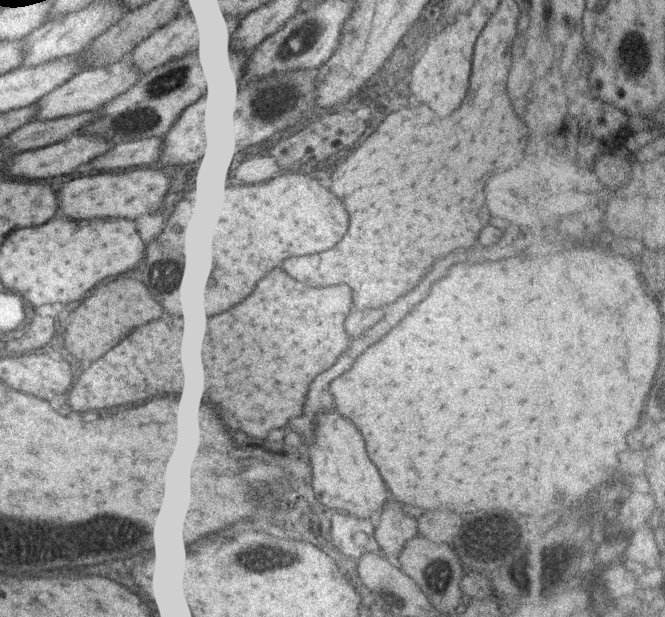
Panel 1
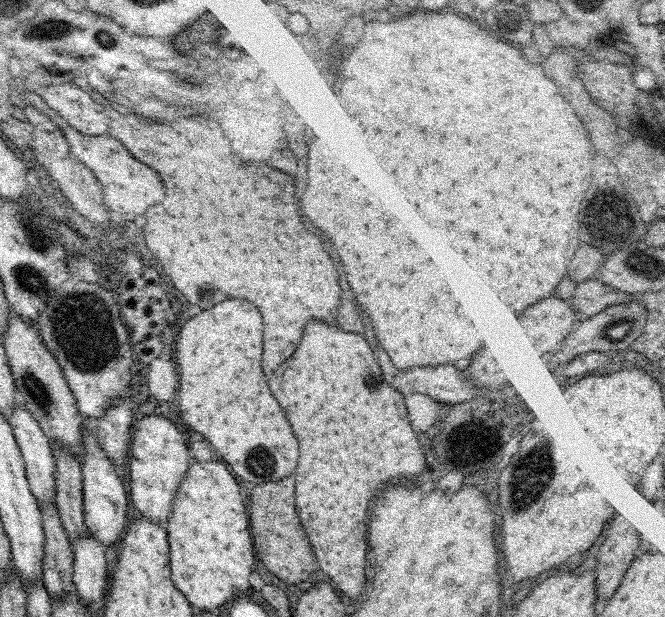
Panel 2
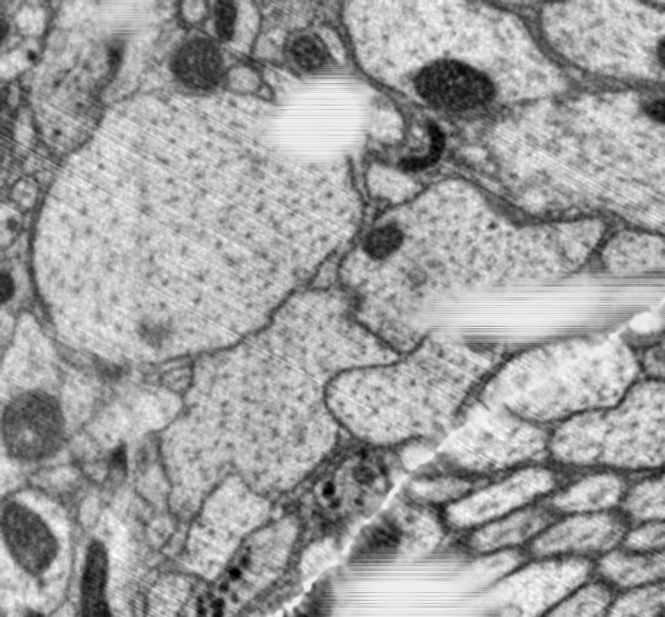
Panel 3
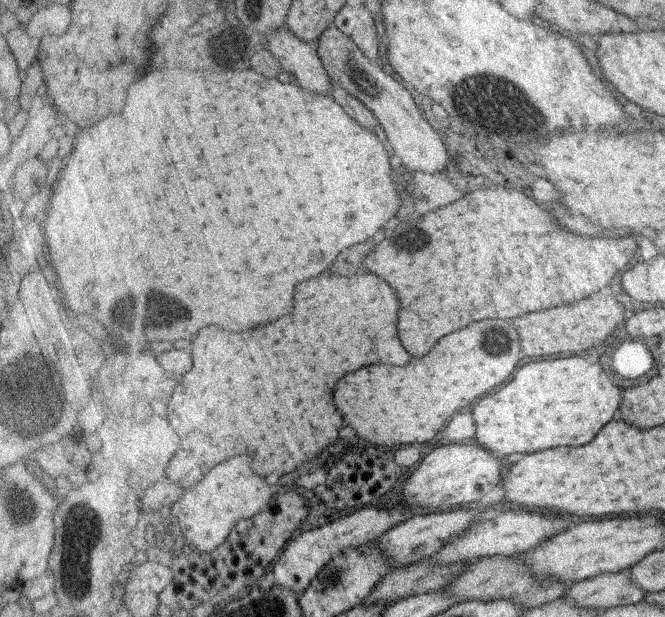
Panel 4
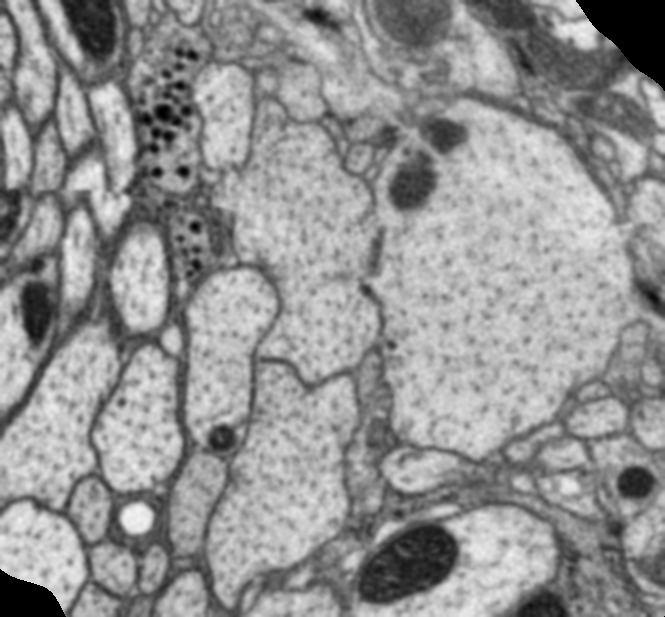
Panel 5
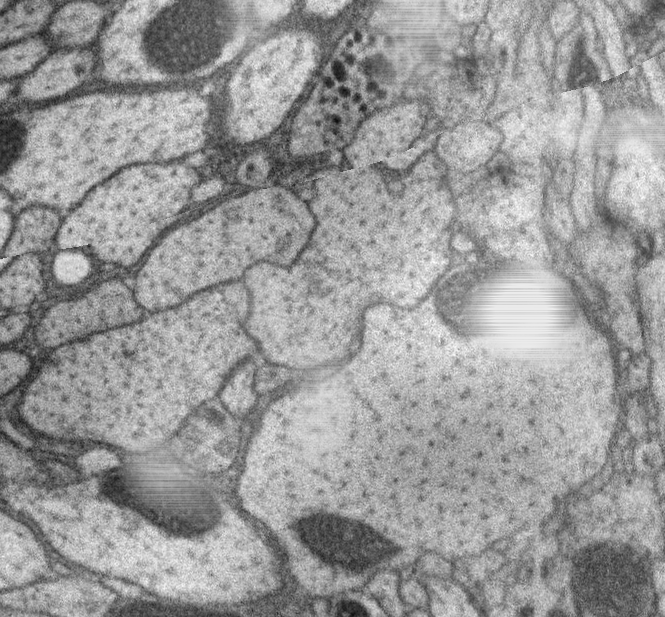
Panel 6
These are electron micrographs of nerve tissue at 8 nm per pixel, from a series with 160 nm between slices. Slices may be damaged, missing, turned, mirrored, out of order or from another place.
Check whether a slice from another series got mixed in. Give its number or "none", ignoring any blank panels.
none

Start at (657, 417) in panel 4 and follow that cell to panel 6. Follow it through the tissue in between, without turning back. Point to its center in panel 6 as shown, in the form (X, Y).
(34, 230)

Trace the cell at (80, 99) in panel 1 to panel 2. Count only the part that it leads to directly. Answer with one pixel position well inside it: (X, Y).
(39, 464)

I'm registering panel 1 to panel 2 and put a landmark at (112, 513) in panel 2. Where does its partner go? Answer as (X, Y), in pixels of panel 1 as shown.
(80, 154)

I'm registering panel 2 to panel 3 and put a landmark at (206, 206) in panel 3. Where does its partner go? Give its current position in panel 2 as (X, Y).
(468, 208)

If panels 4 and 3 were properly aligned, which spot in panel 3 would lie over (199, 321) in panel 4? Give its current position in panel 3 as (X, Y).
(194, 338)

